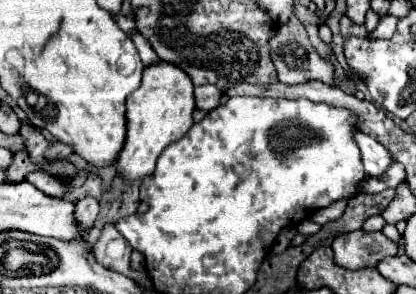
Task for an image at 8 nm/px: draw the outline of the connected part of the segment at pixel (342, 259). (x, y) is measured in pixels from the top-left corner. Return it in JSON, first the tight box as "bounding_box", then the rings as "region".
{"bounding_box":[332,230,396,270],"region":[[[354,230],[340,234],[332,242],[334,262],[348,270],[358,270],[364,266],[376,266],[380,258],[396,254],[396,246],[382,232]]]}

